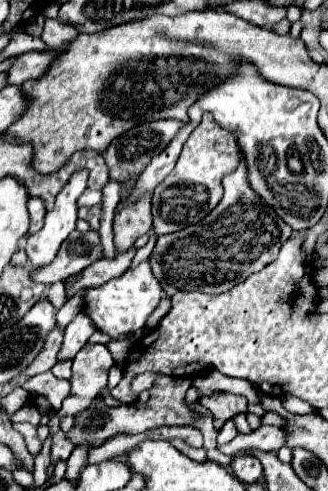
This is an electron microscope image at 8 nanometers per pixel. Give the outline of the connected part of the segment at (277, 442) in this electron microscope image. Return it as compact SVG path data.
M260 426L248 434L238 434L232 442L218 446L222 454L234 456L234 452L242 452L244 448L256 450L280 450L284 446L284 432L278 426Z

